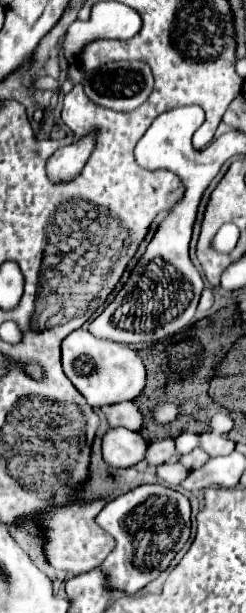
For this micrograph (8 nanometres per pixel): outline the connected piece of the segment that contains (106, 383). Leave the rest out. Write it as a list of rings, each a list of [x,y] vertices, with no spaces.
[[[82,328],[70,332],[62,340],[62,370],[90,406],[134,400],[146,384],[142,358],[132,348],[128,348],[126,344],[100,340]]]

